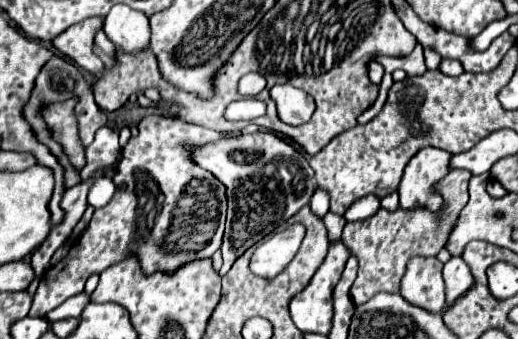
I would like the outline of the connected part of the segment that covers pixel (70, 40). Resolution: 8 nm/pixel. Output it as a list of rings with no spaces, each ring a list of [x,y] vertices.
[[[93,17],[67,28],[59,36],[55,36],[51,42],[53,46],[69,56],[73,62],[77,62],[83,70],[99,74],[103,72],[103,62],[93,54],[93,36],[103,26],[104,18]]]

